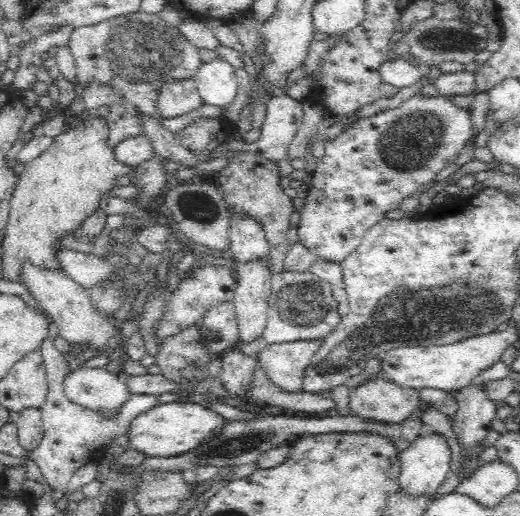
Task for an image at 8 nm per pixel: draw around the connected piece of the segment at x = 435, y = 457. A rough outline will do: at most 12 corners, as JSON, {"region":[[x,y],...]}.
{"region":[[426,429],[399,454],[399,487],[433,495],[452,460],[443,434]]}

